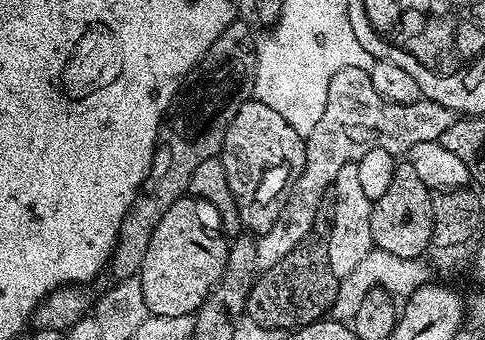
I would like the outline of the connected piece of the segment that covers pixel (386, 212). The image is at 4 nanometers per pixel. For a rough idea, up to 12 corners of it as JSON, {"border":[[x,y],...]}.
{"border":[[398,163],[373,201],[373,247],[404,260],[433,244],[433,201]]}

